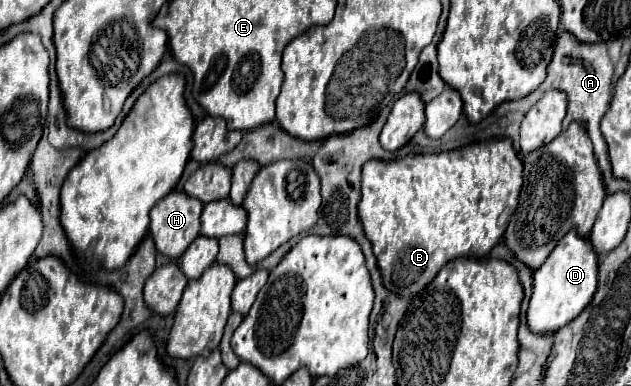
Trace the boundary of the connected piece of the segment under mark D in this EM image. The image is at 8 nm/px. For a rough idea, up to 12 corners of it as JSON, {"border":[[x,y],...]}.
{"border":[[576,229],[534,271],[532,333],[576,319],[598,287],[598,257]]}

